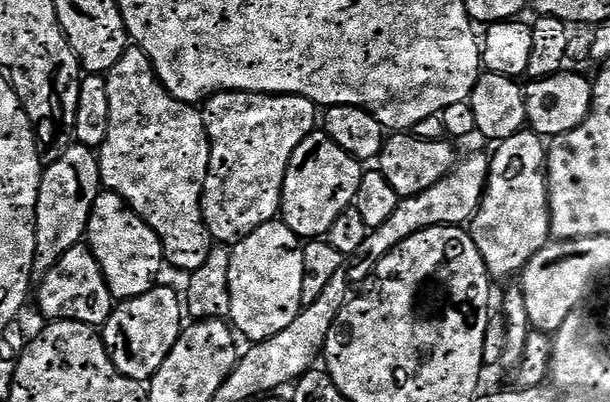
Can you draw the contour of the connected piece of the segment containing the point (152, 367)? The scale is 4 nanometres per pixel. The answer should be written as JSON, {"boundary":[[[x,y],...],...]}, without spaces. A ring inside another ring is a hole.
{"boundary":[[[154,286],[149,292],[130,300],[122,300],[114,307],[109,320],[103,326],[105,349],[119,374],[138,382],[148,382],[167,362],[167,354],[181,337],[183,323],[183,300],[173,288]]]}

